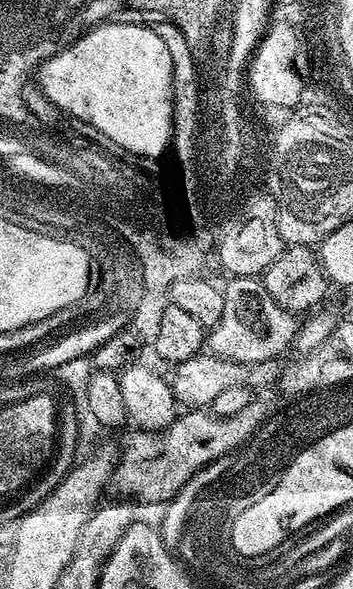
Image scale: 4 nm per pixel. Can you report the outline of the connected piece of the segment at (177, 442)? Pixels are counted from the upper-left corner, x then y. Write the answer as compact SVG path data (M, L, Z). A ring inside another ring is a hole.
M251 398L248 405L233 415L219 416L204 409L190 409L176 416L173 423L160 432L131 430L126 437L128 443L113 468L111 488L124 493L125 498L146 505L167 504L203 467L221 460L240 445L245 446L248 439L259 432L270 412L271 407Z

